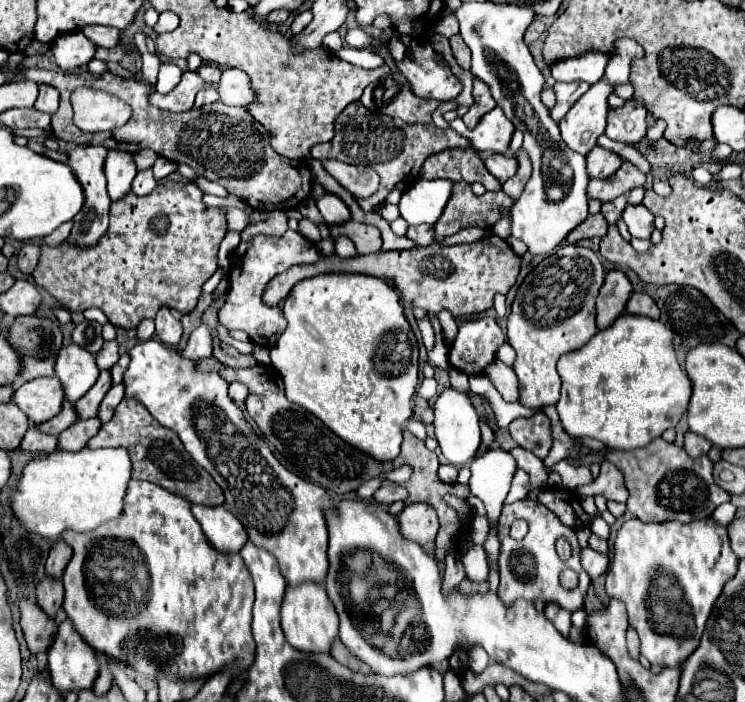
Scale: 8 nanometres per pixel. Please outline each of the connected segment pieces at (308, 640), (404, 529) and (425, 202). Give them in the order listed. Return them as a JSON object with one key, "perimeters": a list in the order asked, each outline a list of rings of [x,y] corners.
{"perimeters":[[[[302,582],[298,586],[286,586],[280,606],[282,632],[296,650],[302,652],[328,652],[334,636],[338,634],[338,614],[326,596],[324,584]]],[[[410,504],[398,516],[400,532],[408,540],[418,542],[422,548],[432,552],[438,534],[436,510],[430,504]]],[[[424,180],[414,182],[400,198],[398,210],[400,218],[410,226],[418,224],[434,224],[442,214],[446,200],[450,198],[450,180]]]]}

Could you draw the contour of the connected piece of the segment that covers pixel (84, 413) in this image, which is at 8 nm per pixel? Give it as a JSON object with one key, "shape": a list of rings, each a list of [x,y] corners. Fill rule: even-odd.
{"shape":[[[102,370],[98,382],[74,404],[74,406],[78,408],[78,416],[80,416],[82,420],[86,420],[86,418],[98,414],[98,406],[100,406],[102,398],[106,396],[106,392],[110,390],[110,386],[112,386],[110,370]]]}

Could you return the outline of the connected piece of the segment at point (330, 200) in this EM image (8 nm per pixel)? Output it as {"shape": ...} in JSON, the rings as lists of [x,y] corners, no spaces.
{"shape":[[[330,192],[316,200],[316,208],[320,210],[322,218],[332,225],[342,224],[351,218],[350,210],[346,204]]]}

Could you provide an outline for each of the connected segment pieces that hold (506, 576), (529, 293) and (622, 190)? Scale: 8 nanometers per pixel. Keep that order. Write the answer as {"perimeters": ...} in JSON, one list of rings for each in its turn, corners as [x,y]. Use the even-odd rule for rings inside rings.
{"perimeters":[[[[520,500],[514,504],[508,504],[502,508],[500,520],[498,520],[498,538],[500,538],[500,586],[498,586],[498,596],[502,596],[502,600],[506,604],[512,604],[518,598],[524,600],[542,600],[542,602],[554,602],[560,608],[574,612],[580,610],[584,604],[584,596],[590,584],[590,576],[586,576],[584,568],[580,566],[580,546],[576,540],[576,534],[572,528],[566,528],[548,508],[544,508],[544,504],[536,504],[530,500]],[[514,520],[526,520],[528,522],[528,534],[524,536],[524,540],[514,540],[508,534],[508,528]],[[558,538],[566,538],[572,546],[572,556],[564,562],[558,558],[556,554],[556,540]],[[564,568],[572,568],[578,574],[578,586],[574,590],[564,590],[558,582],[558,576]]],[[[562,244],[520,284],[512,314],[508,316],[506,340],[516,352],[514,372],[520,382],[520,402],[524,406],[544,408],[558,402],[560,376],[556,362],[562,354],[584,346],[598,332],[594,302],[602,282],[604,268],[590,248]]],[[[624,162],[620,170],[606,180],[590,180],[588,182],[588,198],[596,198],[600,202],[610,202],[622,194],[628,194],[636,186],[644,186],[646,174],[638,172],[632,162]]]]}

